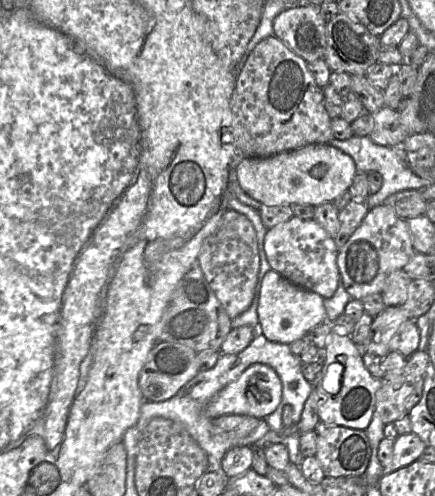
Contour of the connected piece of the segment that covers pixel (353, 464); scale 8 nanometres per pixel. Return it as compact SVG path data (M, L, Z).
M319 421L314 431L317 433L315 457L319 461L325 477L351 477L364 474L371 456L371 447L365 430L331 425Z

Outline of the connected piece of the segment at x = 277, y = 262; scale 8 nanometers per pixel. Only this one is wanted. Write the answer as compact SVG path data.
M293 215L289 220L267 230L264 250L271 269L291 283L313 291L324 299L337 290L340 273L337 266L338 247L329 233L314 219Z

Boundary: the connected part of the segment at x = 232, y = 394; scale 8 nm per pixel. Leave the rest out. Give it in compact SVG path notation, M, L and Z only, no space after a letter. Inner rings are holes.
M255 363L240 377L225 386L206 406L206 416L214 419L226 414L249 415L264 419L273 413L282 399L282 382L267 364Z

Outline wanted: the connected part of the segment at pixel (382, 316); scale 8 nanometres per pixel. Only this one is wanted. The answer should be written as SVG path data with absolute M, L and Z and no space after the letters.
M386 307L374 317L363 352L384 358L389 350L389 343L400 326L410 320L400 307Z

